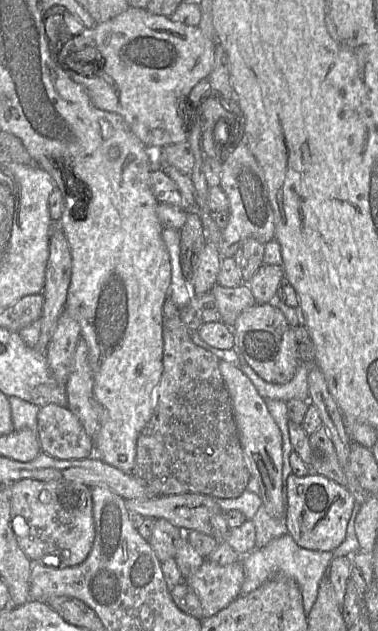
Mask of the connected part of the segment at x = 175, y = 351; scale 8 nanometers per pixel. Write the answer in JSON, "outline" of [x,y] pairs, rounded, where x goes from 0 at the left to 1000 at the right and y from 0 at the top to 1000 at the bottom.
{"outline":[[[444,471],[431,487],[431,590],[410,621],[402,661],[362,696],[349,745],[394,784],[513,781],[616,791],[651,777],[664,751],[646,731],[611,632],[579,572],[566,561],[511,544],[505,525],[479,507],[474,488]]]}

